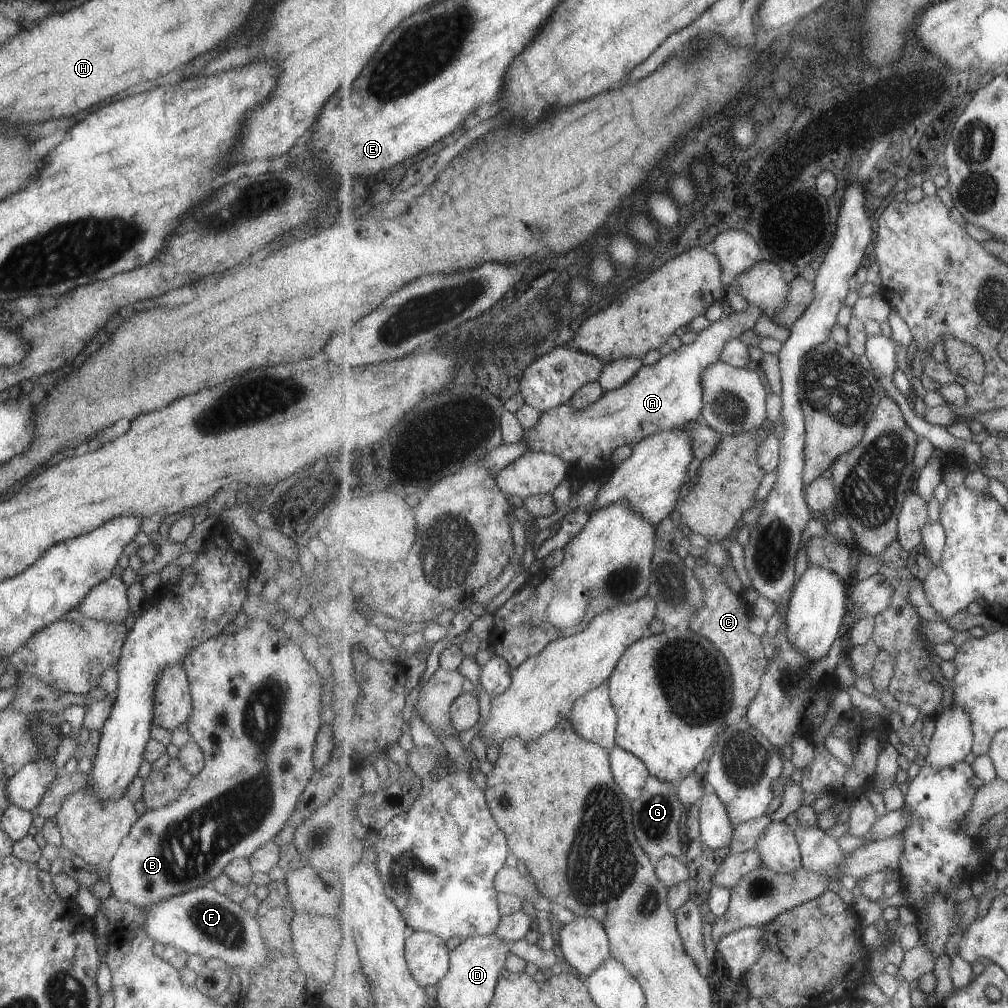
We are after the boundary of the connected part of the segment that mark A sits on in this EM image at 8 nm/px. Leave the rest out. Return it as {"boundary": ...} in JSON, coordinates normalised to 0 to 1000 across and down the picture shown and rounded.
{"boundary":[[[744,303],[739,310],[727,310],[721,314],[716,313],[693,329],[689,339],[656,353],[649,362],[638,363],[624,380],[602,388],[588,403],[570,407],[563,400],[539,410],[535,421],[521,431],[527,447],[555,452],[563,461],[572,462],[572,466],[588,468],[590,464],[600,462],[607,447],[614,442],[621,440],[628,444],[636,437],[644,436],[644,433],[658,429],[660,425],[678,424],[696,416],[698,369],[715,358],[715,348],[723,337],[735,335],[739,328],[749,325],[756,311],[755,305]]]}

